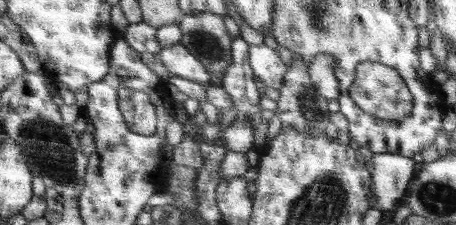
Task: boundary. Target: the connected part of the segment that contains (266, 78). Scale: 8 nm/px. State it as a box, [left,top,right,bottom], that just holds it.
[248,45,290,89]

